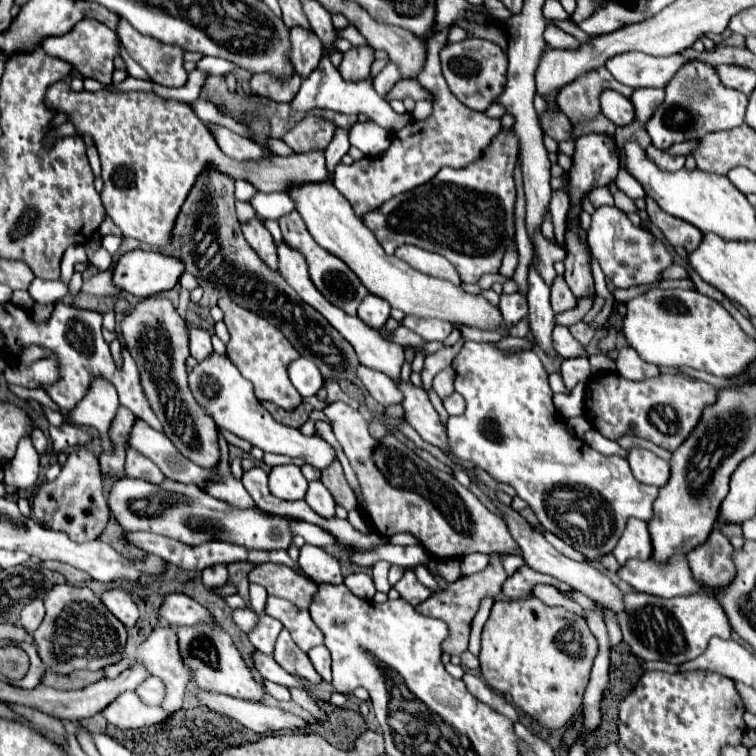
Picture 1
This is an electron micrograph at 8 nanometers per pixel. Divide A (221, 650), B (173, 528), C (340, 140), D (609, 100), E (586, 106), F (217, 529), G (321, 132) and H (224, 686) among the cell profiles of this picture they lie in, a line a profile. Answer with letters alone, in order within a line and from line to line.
A H
B F
C
D
E
G

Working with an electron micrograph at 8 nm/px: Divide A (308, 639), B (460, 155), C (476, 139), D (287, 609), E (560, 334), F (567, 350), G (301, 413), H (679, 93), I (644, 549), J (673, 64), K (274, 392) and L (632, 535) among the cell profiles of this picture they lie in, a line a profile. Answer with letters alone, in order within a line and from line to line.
A D
B C
E F
G
H
I L
J
K

